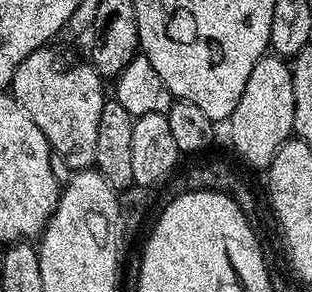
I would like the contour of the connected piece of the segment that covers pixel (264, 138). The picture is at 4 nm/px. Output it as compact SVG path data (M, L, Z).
M262 55L252 68L244 92L228 119L230 144L235 154L250 168L269 169L280 146L291 139L295 110L296 97L292 94L290 64L280 56Z

